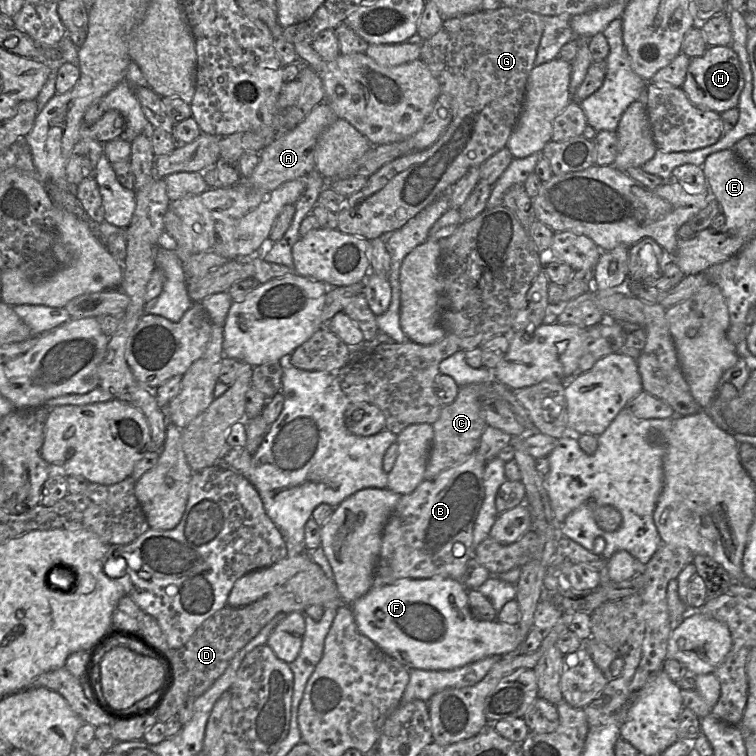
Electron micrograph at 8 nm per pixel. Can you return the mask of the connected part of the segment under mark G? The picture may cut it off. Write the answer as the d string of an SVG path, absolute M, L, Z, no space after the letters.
M500 4L500 6L494 10L478 11L467 15L447 18L444 20L436 35L430 39L423 40L420 59L427 65L431 73L439 82L442 94L445 94L450 98L452 121L442 136L431 147L422 151L414 151L397 158L382 166L376 173L368 177L367 183L363 189L348 197L344 207L337 213L337 229L342 233L359 236L366 240L375 239L384 234L391 234L393 231L401 228L419 212L431 205L447 191L450 191L450 189L467 173L470 168L476 166L480 167L487 159L505 148L523 109L526 84L531 71L535 67L535 59L543 30L544 16L521 9L506 7Z

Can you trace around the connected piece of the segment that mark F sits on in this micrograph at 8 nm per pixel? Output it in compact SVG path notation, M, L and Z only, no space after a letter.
M447 577L400 579L391 585L371 588L351 606L359 631L408 669L453 670L488 656L512 655L524 639L518 625L475 619L469 610L468 590L462 581Z

